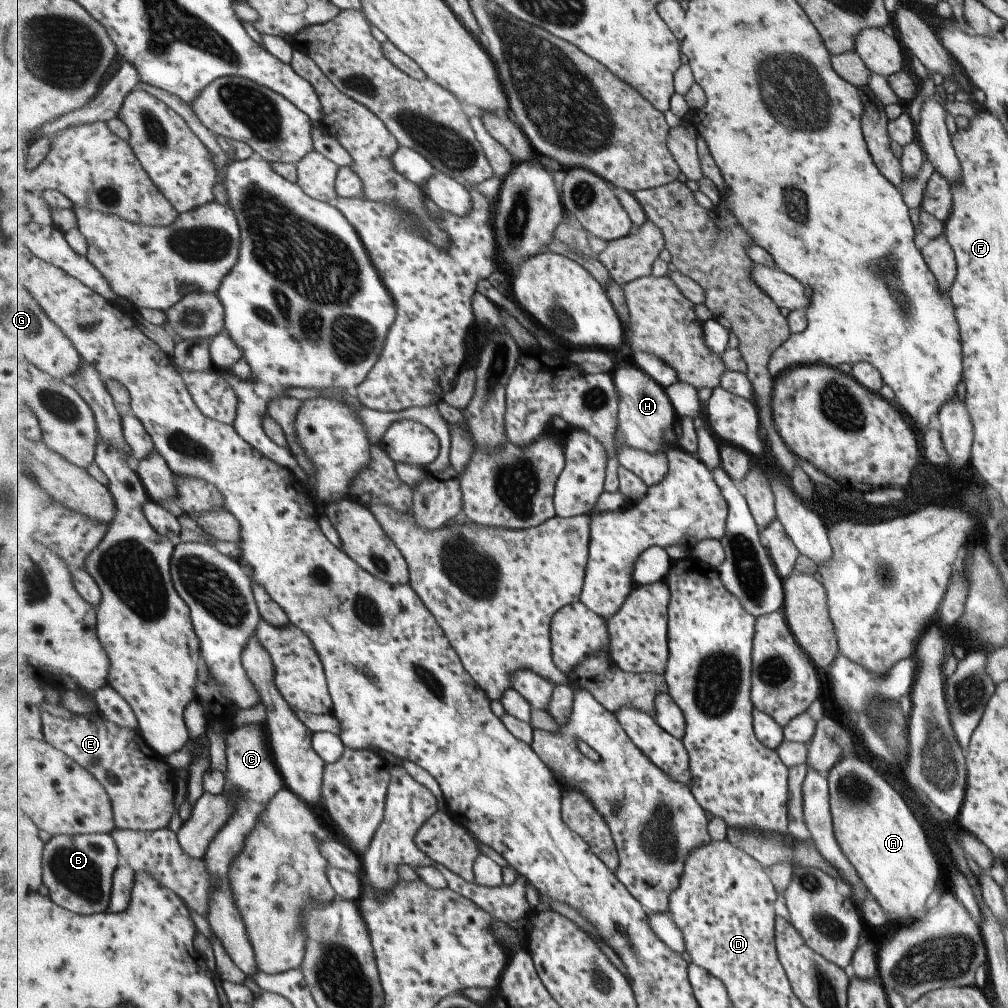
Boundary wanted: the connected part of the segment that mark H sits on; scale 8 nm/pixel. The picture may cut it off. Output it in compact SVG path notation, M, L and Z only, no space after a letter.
M637 366L617 368L610 374L619 393L619 429L614 451L618 454L623 447L635 447L652 453L669 452L671 445L665 442L665 430L672 429L673 422L680 418L666 388Z

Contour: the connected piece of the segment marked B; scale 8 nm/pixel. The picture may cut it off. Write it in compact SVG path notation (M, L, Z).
M111 833L55 835L46 838L43 855L46 895L80 915L105 913L110 908L114 874L121 865L118 844Z

